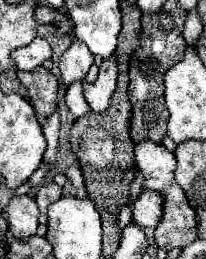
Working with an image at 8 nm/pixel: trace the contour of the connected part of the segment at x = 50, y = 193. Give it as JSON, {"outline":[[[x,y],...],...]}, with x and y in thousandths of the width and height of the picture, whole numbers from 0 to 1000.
{"outline":[[[257,699],[209,707],[199,730],[180,737],[170,776],[180,776],[189,807],[199,807],[199,838],[189,838],[189,853],[199,853],[209,869],[228,869],[228,799],[238,799],[248,784],[267,784],[286,761],[296,761],[296,722],[286,722],[277,707],[257,707]]]}

